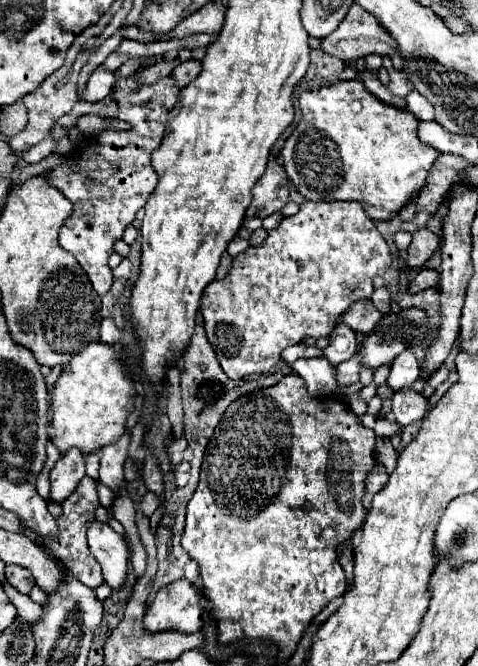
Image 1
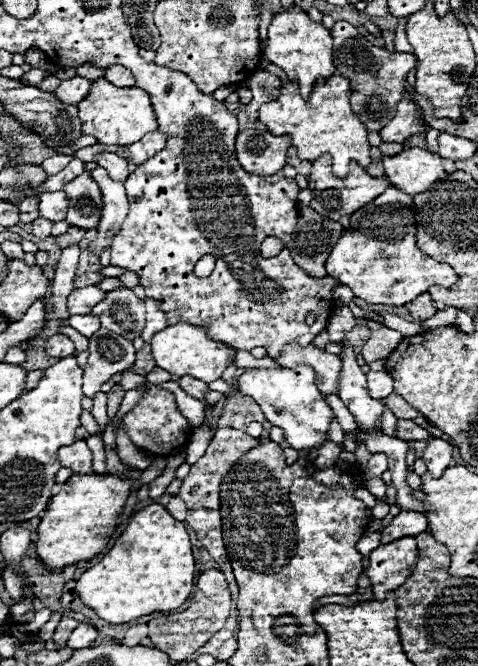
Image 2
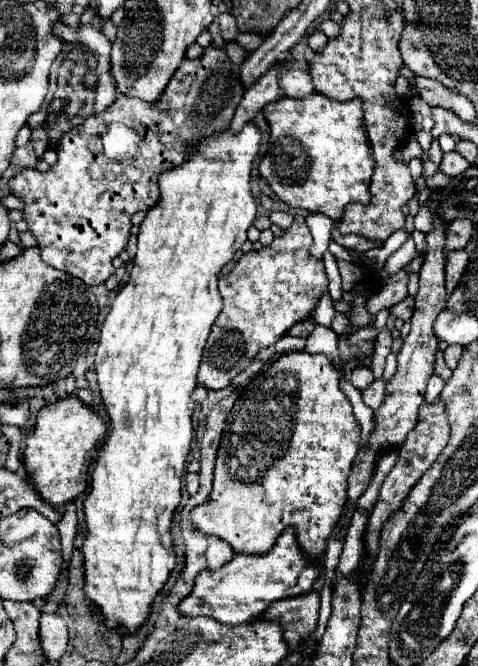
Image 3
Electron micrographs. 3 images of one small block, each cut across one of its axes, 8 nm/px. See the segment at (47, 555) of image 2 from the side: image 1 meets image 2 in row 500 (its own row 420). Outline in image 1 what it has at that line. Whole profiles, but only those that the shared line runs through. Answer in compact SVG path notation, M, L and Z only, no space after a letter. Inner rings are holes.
M102 342L88 344L62 368L62 374L50 392L52 444L60 454L78 448L84 456L114 444L124 434L126 418L134 408L134 396L136 390L132 380L124 374L120 352Z

